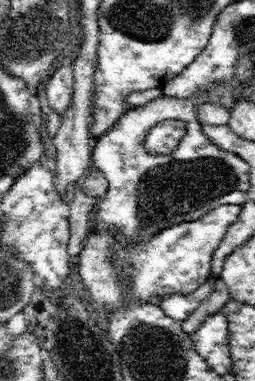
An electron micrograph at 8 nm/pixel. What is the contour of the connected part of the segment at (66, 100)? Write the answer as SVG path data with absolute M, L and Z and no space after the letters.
M70 56L62 59L62 65L53 73L45 86L49 106L64 117L72 101L73 67Z

